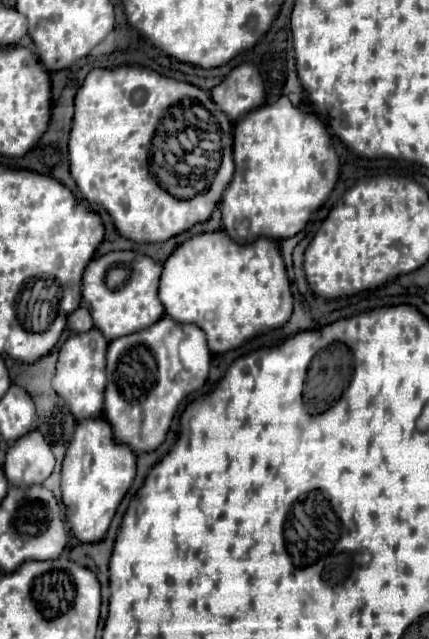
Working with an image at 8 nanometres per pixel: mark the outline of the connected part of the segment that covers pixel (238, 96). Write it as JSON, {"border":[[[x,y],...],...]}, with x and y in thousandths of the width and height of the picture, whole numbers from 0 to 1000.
{"border":[[[564,97],[555,100],[550,106],[541,106],[541,113],[517,125],[517,131],[499,135],[494,138],[494,156],[503,160],[503,166],[541,188],[559,188],[573,175],[601,169],[615,163],[615,135],[611,135],[611,125],[606,125],[606,116],[592,103]]]}

